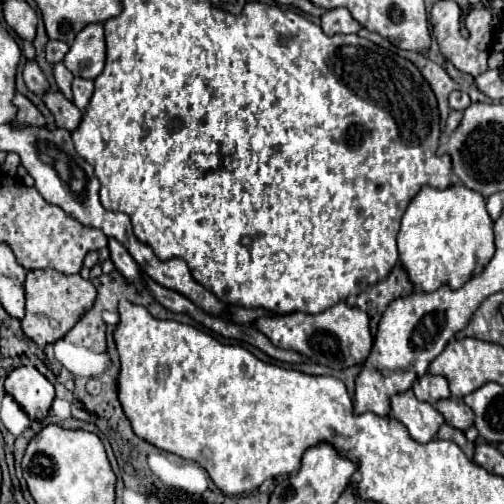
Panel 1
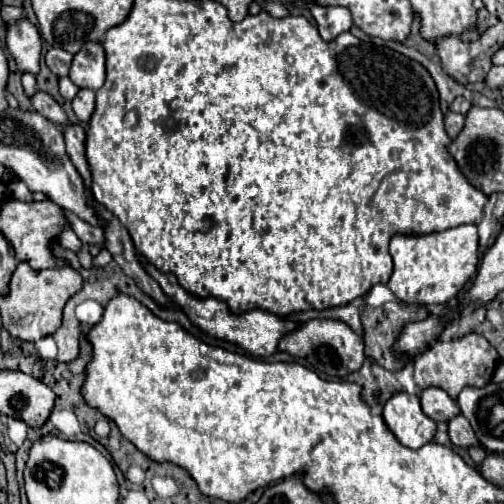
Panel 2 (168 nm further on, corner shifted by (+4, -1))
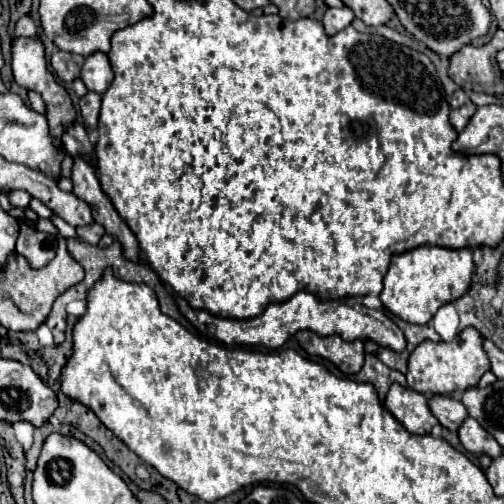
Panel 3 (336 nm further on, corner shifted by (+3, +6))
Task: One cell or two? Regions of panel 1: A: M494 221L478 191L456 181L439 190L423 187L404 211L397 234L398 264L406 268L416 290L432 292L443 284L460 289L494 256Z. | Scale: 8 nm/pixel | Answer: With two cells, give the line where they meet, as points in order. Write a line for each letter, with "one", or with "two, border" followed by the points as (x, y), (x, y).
A: one

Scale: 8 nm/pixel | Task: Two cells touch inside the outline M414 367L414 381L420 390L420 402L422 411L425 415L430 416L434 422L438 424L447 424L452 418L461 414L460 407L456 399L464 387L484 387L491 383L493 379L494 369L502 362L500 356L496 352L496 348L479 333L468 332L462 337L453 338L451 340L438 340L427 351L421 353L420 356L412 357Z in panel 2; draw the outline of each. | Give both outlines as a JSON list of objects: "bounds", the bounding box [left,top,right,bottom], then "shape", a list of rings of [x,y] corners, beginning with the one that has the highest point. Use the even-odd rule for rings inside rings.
[{"bounds":[412,332,502,400],"shape":[[[468,332],[462,337],[453,338],[451,340],[438,340],[427,351],[421,353],[420,356],[412,357],[414,367],[414,381],[418,385],[420,392],[428,387],[438,387],[448,393],[448,396],[456,400],[459,393],[464,387],[484,387],[491,383],[493,379],[494,369],[502,362],[500,356],[496,352],[496,348],[479,333]]]},{"bounds":[420,387,461,424],"shape":[[[428,387],[420,392],[422,411],[430,416],[438,424],[447,424],[452,418],[461,414],[456,400],[448,396],[448,393],[438,387]]]}]

